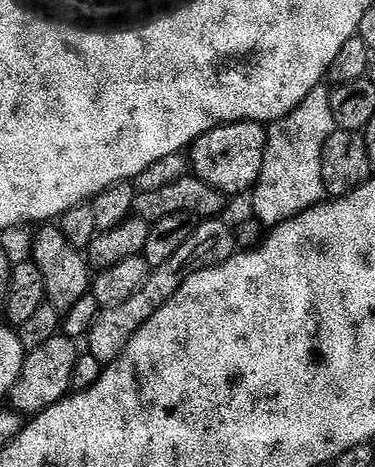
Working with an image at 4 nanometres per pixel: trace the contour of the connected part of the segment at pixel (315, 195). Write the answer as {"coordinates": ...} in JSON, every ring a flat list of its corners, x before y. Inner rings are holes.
{"coordinates":[[323,86,314,88,301,106,292,110,284,120,274,121,267,128,265,162,249,196,255,207,254,219,260,225,284,224,305,210,324,203,322,150,326,140,336,130,331,92,325,89]]}

